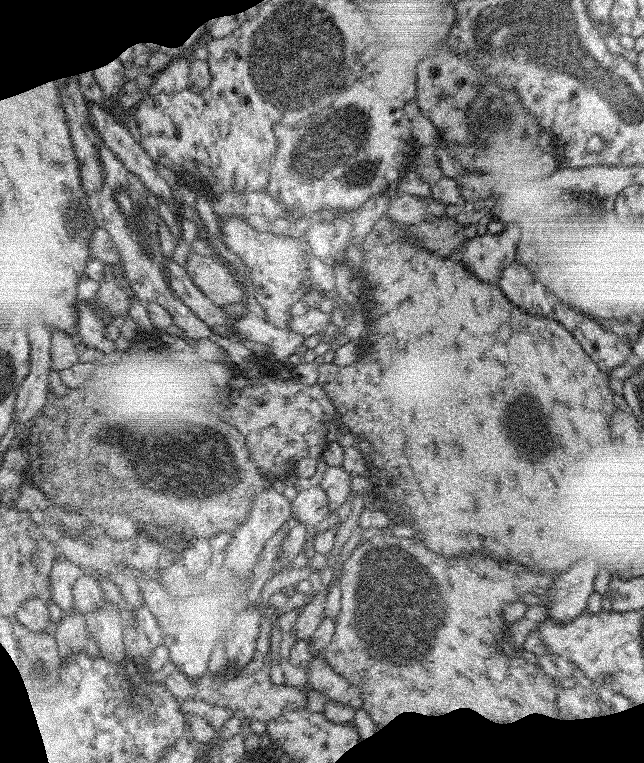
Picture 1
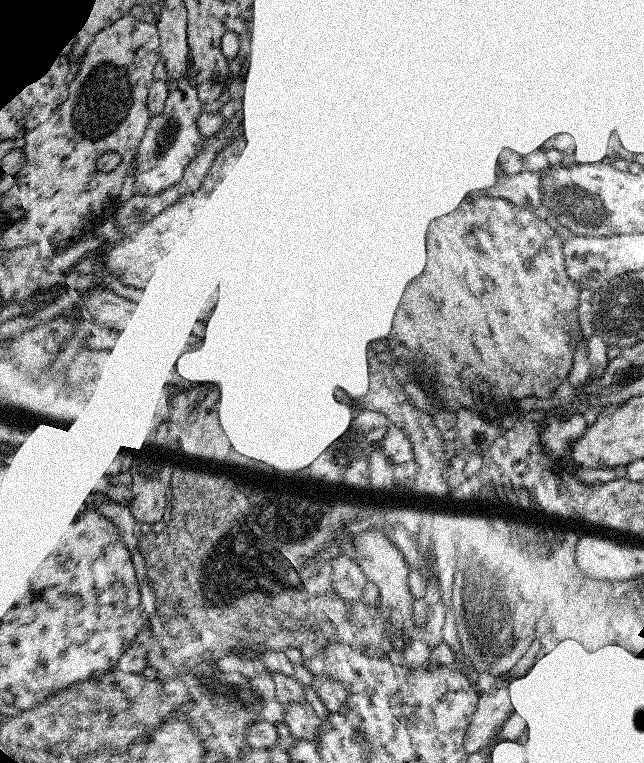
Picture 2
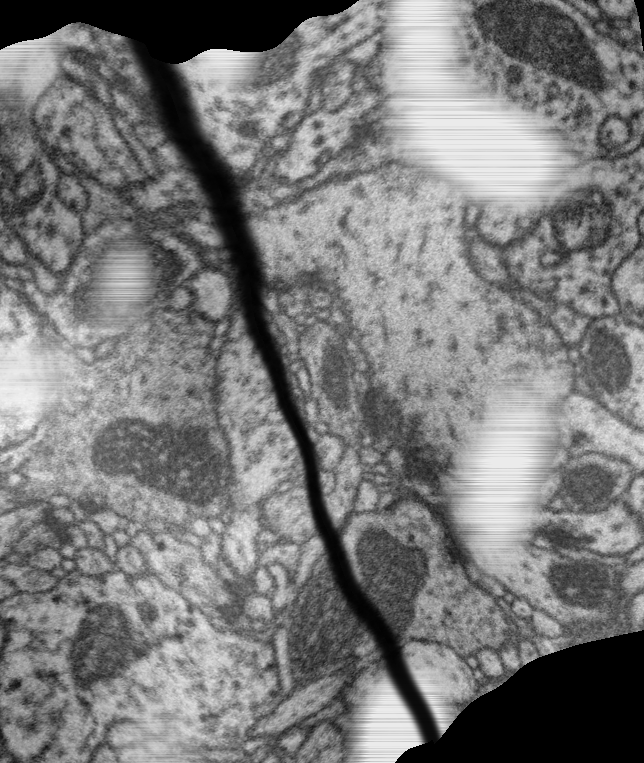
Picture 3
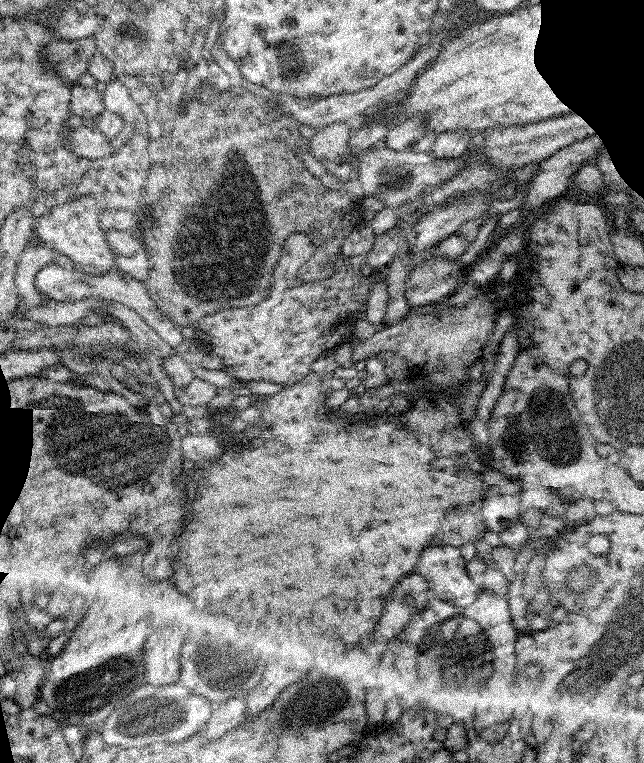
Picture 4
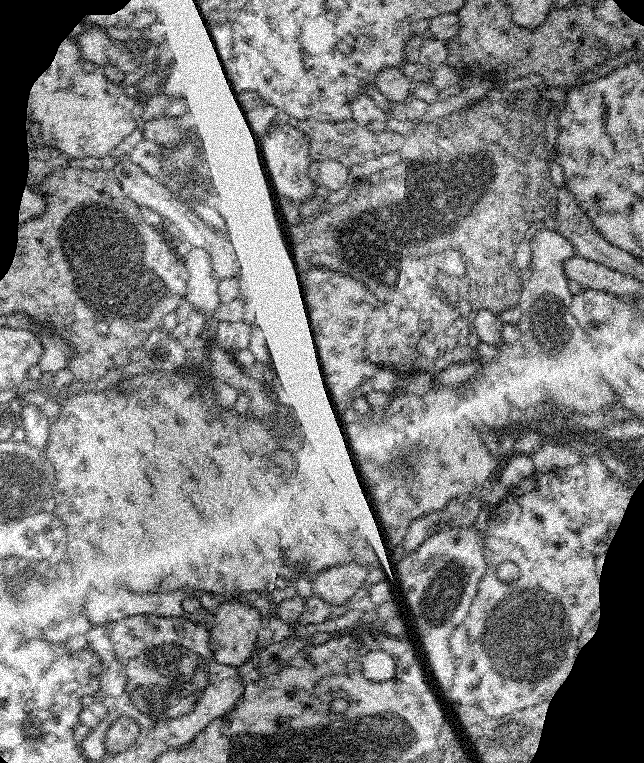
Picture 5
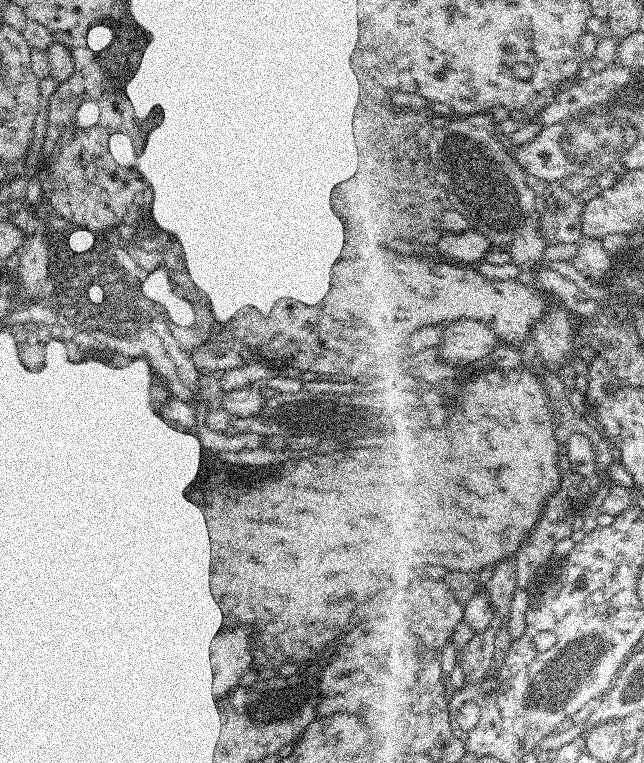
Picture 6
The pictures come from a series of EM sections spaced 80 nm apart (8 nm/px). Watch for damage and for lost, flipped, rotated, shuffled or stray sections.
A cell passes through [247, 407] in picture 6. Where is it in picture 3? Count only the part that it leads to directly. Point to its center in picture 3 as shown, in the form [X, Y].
[330, 446]

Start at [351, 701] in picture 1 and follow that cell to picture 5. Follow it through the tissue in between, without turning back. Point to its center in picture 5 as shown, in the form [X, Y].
[140, 187]

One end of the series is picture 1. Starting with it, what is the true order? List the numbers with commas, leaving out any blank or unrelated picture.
1, 4, 5, 2, 3, 6

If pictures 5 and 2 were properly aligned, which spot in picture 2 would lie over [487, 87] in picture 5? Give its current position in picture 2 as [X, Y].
[222, 671]

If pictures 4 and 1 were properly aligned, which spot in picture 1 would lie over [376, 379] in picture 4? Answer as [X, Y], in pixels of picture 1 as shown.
[325, 317]

